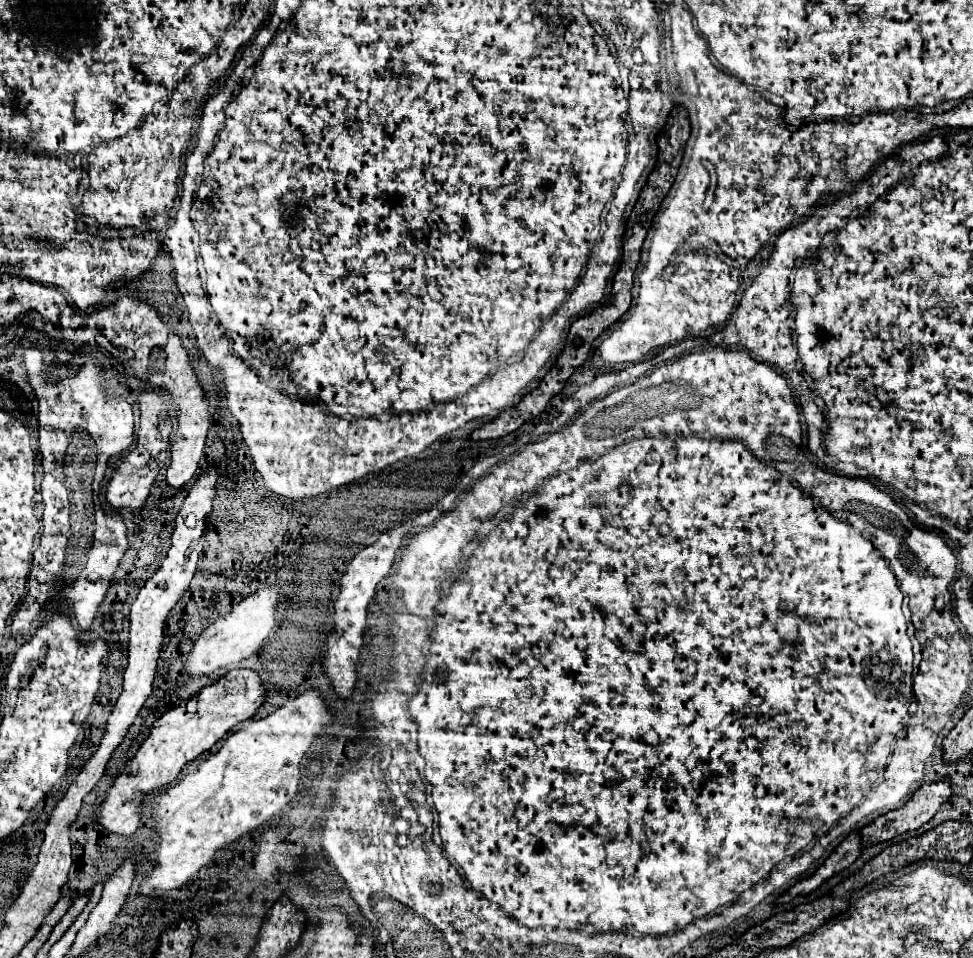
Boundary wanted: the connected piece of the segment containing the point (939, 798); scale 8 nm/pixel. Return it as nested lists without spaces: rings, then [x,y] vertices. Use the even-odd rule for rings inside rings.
[[[944,777],[942,781],[922,785],[900,809],[888,811],[874,823],[866,825],[860,831],[862,843],[874,845],[880,841],[890,841],[906,831],[922,827],[936,815],[940,805],[948,801],[950,795],[952,795],[952,783],[948,777]]]

